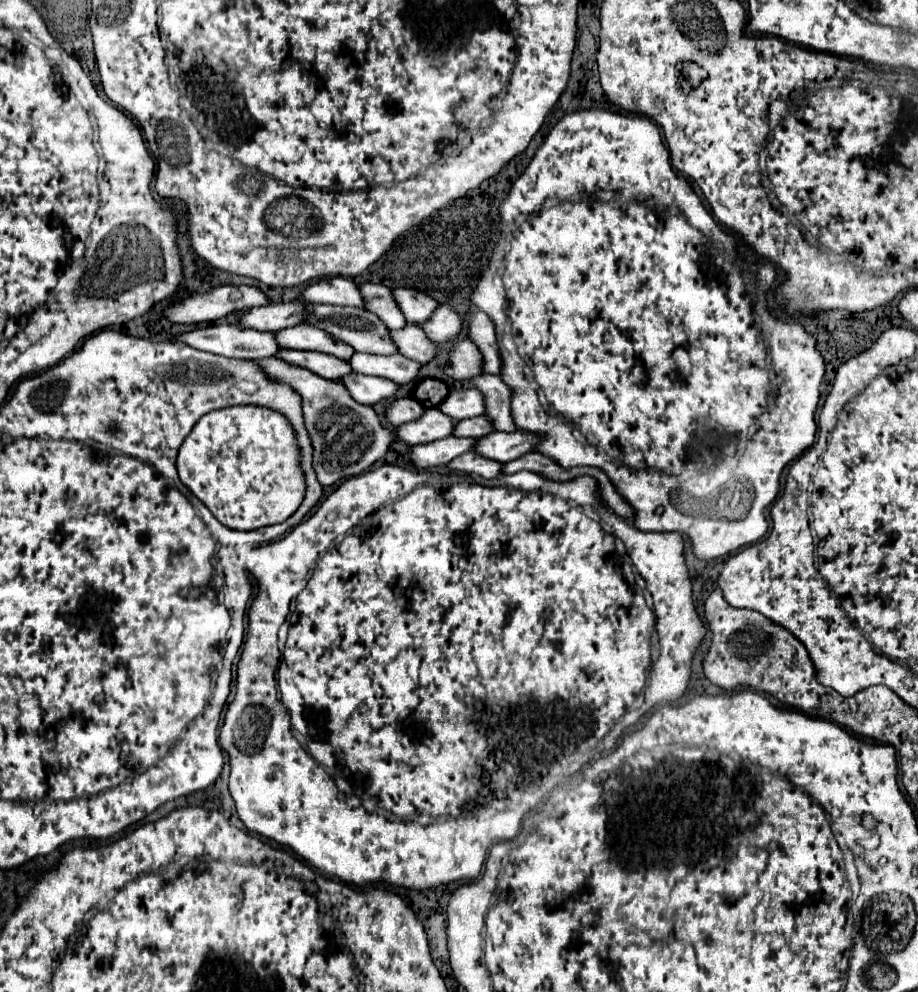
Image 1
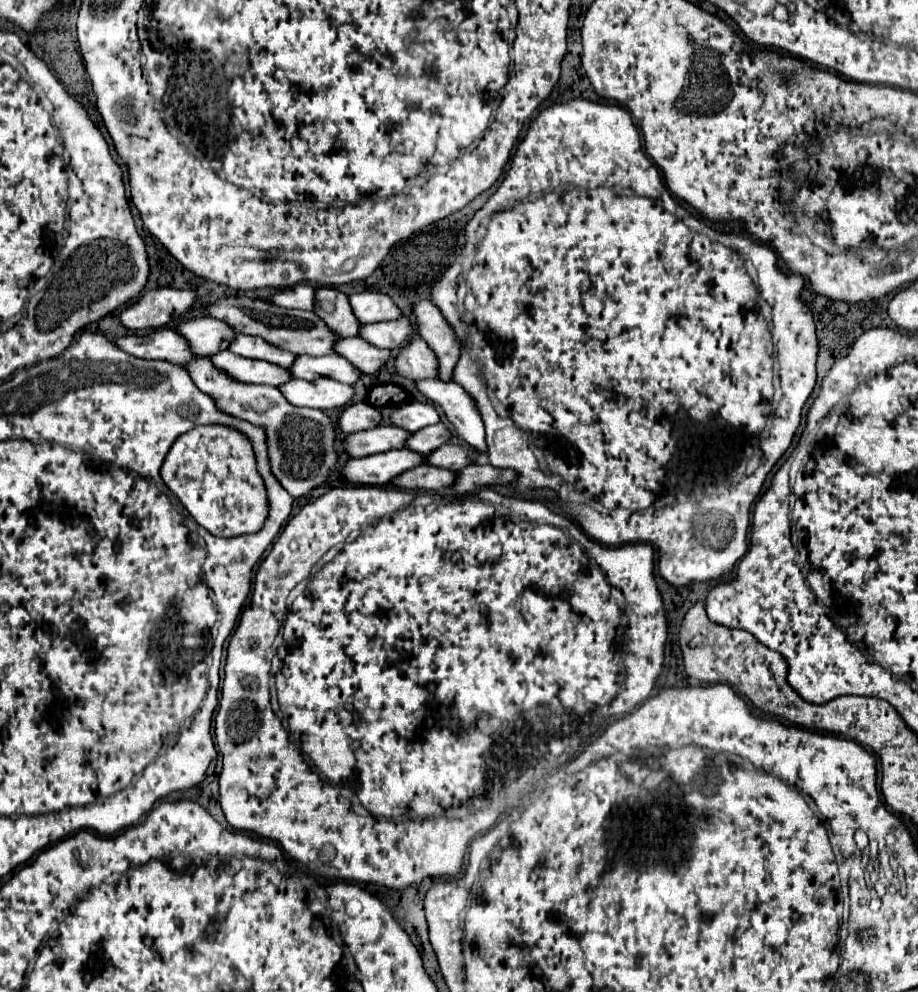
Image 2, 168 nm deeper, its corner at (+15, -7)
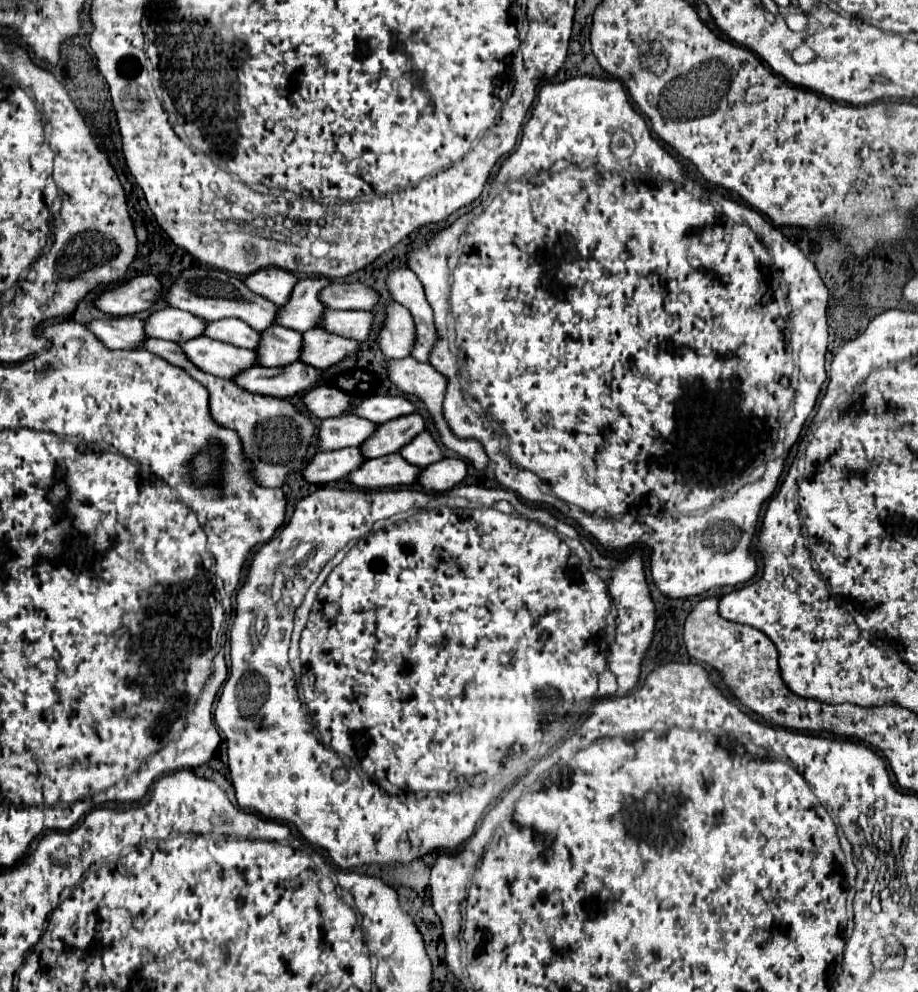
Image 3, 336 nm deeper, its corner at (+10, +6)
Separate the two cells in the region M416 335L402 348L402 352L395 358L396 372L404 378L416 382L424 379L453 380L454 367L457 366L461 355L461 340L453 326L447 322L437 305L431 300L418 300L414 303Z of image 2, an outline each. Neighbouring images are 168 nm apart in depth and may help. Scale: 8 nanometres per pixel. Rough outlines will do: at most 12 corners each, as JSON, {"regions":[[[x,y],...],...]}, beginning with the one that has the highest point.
{"regions":[[[431,300],[415,302],[415,333],[453,380],[462,341]],[[420,335],[394,361],[416,382],[438,379],[438,359]]]}

